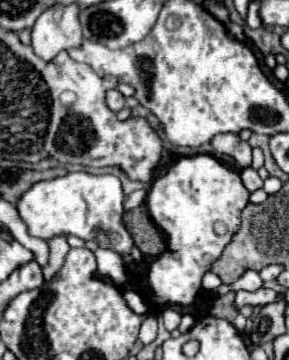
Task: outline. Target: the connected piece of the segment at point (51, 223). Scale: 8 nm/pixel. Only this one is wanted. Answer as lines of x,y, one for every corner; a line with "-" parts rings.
70,172
54,180
38,182
20,198
18,212
34,238
50,240
58,234
74,234
82,240
96,240
100,248
110,248
118,254
128,254
132,248
132,238
122,226
122,182
114,174

